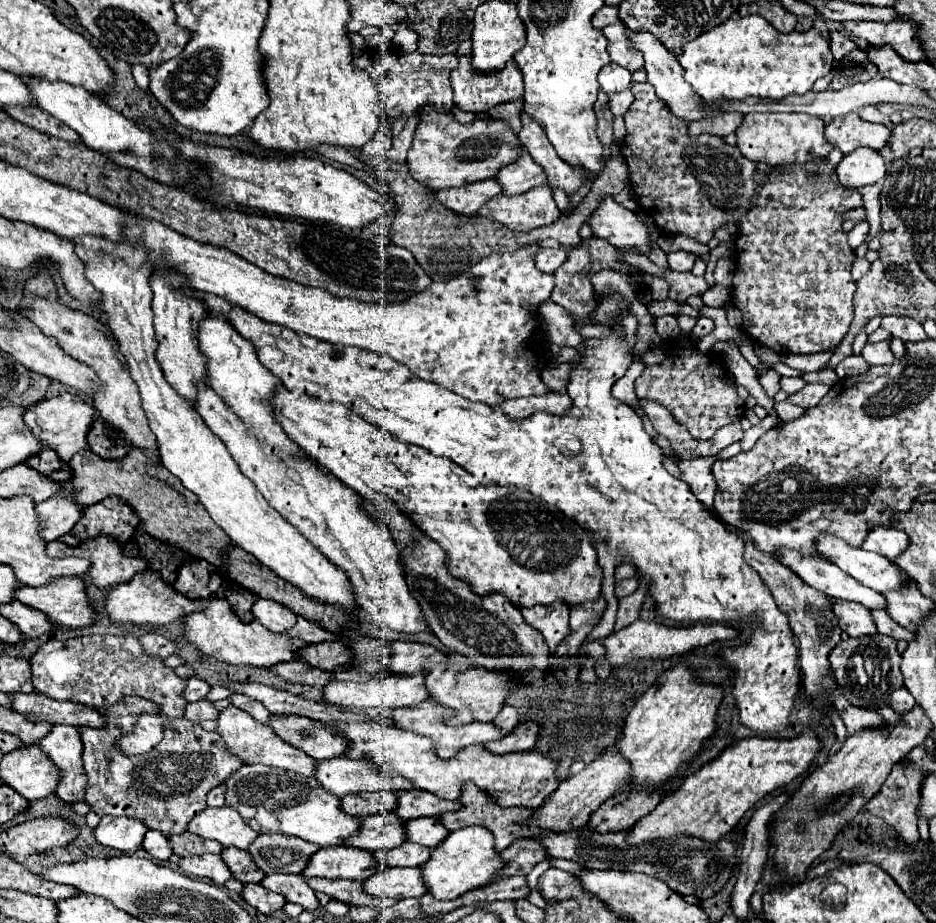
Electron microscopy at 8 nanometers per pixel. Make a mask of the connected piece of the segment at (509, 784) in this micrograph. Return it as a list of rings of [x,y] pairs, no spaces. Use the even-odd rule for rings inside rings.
[[[350,722],[342,724],[342,732],[352,742],[346,750],[346,756],[356,760],[364,758],[374,764],[390,764],[398,774],[412,780],[416,788],[432,792],[444,800],[458,800],[462,794],[462,784],[472,780],[484,792],[488,790],[488,796],[500,806],[526,806],[536,810],[560,784],[560,778],[556,776],[558,764],[552,758],[532,750],[492,754],[482,746],[470,746],[456,758],[442,760],[428,736],[406,732],[402,728],[382,728],[378,724]]]

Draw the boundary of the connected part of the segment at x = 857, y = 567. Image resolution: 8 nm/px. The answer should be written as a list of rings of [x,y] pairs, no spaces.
[[[820,534],[816,538],[816,552],[818,556],[826,558],[828,562],[836,564],[840,570],[844,570],[846,574],[850,574],[852,578],[856,578],[860,584],[874,588],[876,592],[886,592],[888,588],[902,588],[902,584],[908,582],[906,572],[902,572],[892,560],[888,560],[886,556],[878,556],[876,552],[866,552],[862,548],[854,548],[850,544],[846,544],[842,538],[832,536],[832,534]]]

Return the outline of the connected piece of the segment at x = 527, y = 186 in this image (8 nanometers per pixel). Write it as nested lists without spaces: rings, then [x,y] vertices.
[[[524,154],[518,162],[502,168],[502,172],[498,172],[496,180],[502,184],[502,192],[506,196],[524,194],[536,186],[548,184],[546,172],[540,168],[540,164],[530,160],[528,154]]]

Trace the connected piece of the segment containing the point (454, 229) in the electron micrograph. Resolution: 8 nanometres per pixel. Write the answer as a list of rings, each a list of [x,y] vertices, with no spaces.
[[[612,142],[610,146],[610,158],[608,164],[604,168],[604,172],[596,178],[592,188],[598,188],[598,194],[594,198],[586,198],[578,212],[570,214],[564,220],[556,220],[554,224],[546,226],[546,228],[538,228],[532,230],[528,234],[520,234],[520,232],[512,232],[508,230],[504,224],[490,220],[490,218],[476,218],[474,216],[458,216],[456,212],[452,212],[450,208],[446,208],[444,204],[440,204],[434,196],[434,190],[426,188],[424,184],[416,182],[406,164],[398,164],[392,162],[388,158],[378,158],[378,156],[366,156],[364,152],[352,152],[358,160],[362,160],[376,176],[380,184],[386,184],[392,194],[394,194],[394,218],[390,224],[390,236],[392,242],[400,248],[406,248],[414,254],[414,258],[418,260],[418,264],[424,268],[426,274],[432,276],[432,280],[450,280],[454,276],[458,276],[458,272],[464,272],[466,268],[470,268],[470,264],[478,262],[482,256],[488,256],[490,252],[514,252],[514,248],[522,248],[528,242],[534,240],[544,240],[544,238],[554,238],[558,240],[562,246],[566,248],[574,248],[580,244],[580,236],[578,230],[584,224],[584,220],[598,208],[600,200],[604,200],[606,196],[616,196],[620,194],[626,186],[628,186],[628,168],[626,168],[626,160],[620,152],[620,144]]]

